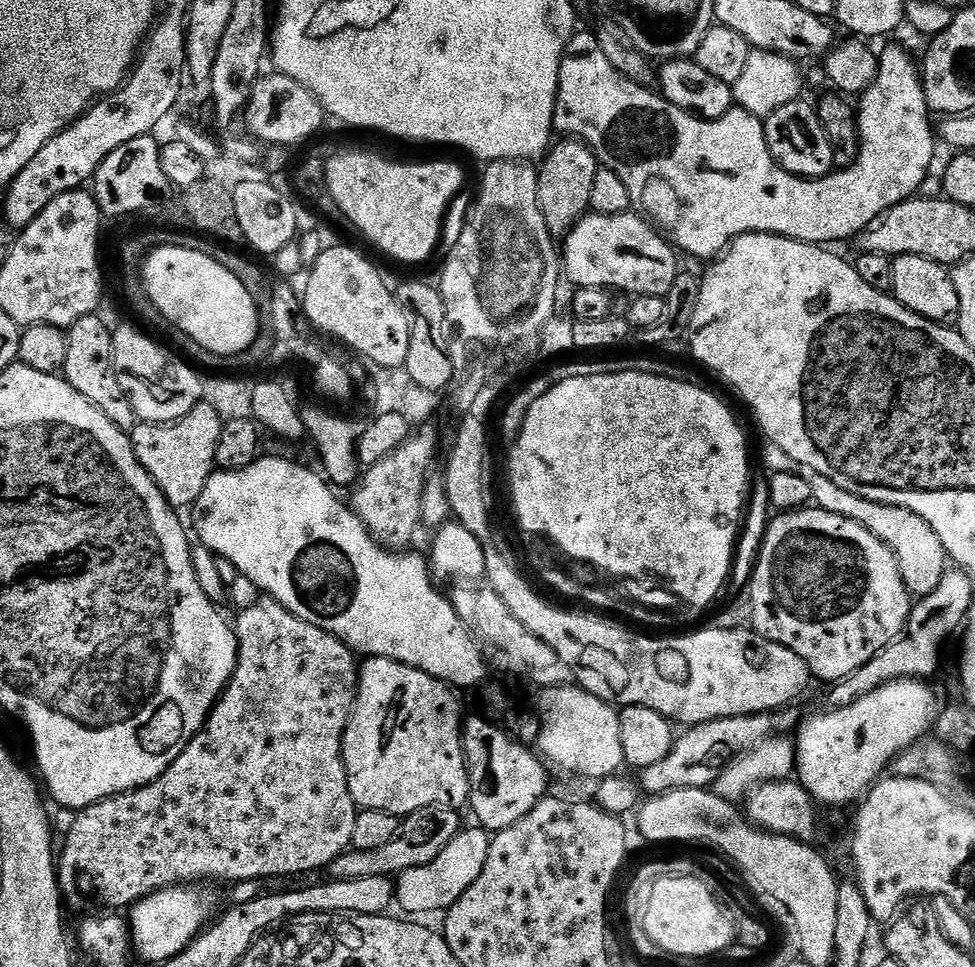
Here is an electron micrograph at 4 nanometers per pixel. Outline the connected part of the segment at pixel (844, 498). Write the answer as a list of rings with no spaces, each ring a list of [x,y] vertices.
[[[813,475],[811,481],[815,507],[830,510],[830,514],[842,514],[842,518],[850,518],[866,526],[870,534],[878,537],[895,554],[904,585],[913,597],[925,596],[938,587],[938,582],[942,582],[944,577],[949,559],[938,534],[930,530],[930,522],[926,522],[926,518],[918,518],[918,514],[905,512],[898,506],[886,506],[858,498],[858,494],[850,494],[850,490],[842,490],[842,486],[834,486],[830,478]]]

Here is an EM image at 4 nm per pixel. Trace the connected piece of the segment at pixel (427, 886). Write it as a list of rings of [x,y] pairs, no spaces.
[[[479,826],[471,827],[462,828],[433,862],[411,867],[398,875],[394,882],[394,902],[405,915],[422,918],[424,914],[447,911],[478,880],[486,864],[491,835]]]

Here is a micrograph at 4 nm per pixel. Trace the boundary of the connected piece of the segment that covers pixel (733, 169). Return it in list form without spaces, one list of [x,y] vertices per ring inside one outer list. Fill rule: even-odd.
[[[591,31],[584,32],[579,36],[579,34],[573,35],[570,40],[571,47],[576,48],[590,48],[589,52],[576,52],[573,54],[565,55],[564,59],[560,61],[560,85],[558,86],[558,90],[556,91],[556,113],[554,114],[554,118],[552,119],[552,127],[555,129],[557,133],[561,137],[564,138],[572,138],[575,137],[578,133],[579,139],[583,140],[585,144],[591,148],[593,154],[595,154],[597,161],[603,167],[609,168],[610,170],[614,170],[614,174],[618,174],[618,178],[622,178],[622,182],[626,185],[626,190],[630,190],[630,202],[632,203],[632,208],[635,209],[639,215],[643,216],[645,220],[648,221],[649,224],[653,225],[657,232],[660,233],[661,236],[664,237],[665,240],[668,241],[669,244],[675,246],[681,253],[684,252],[688,256],[697,256],[698,259],[704,260],[703,262],[711,261],[713,258],[719,257],[721,253],[723,253],[724,249],[728,247],[729,244],[732,243],[733,240],[738,239],[739,236],[745,236],[746,234],[750,234],[751,232],[768,232],[772,236],[785,236],[786,238],[790,238],[791,240],[801,240],[803,244],[818,244],[821,246],[832,246],[832,243],[835,240],[848,240],[851,241],[853,238],[860,235],[861,232],[867,230],[867,228],[871,228],[873,224],[879,221],[880,217],[884,215],[885,212],[888,211],[889,208],[893,208],[894,206],[898,206],[903,200],[913,199],[917,195],[916,192],[920,187],[924,184],[924,179],[928,176],[928,167],[932,164],[932,159],[936,156],[936,144],[938,145],[938,136],[934,131],[934,124],[932,128],[932,120],[933,117],[930,115],[928,111],[928,103],[926,102],[926,94],[924,93],[924,85],[922,83],[922,72],[918,67],[917,61],[916,64],[912,61],[912,56],[907,52],[904,48],[888,48],[885,52],[881,51],[879,53],[880,58],[880,69],[878,70],[878,74],[874,78],[874,82],[871,84],[869,88],[864,91],[864,95],[859,97],[858,100],[858,111],[856,114],[856,125],[858,126],[858,130],[860,131],[860,148],[856,151],[856,161],[850,165],[848,168],[841,168],[839,170],[833,170],[828,173],[826,176],[821,176],[818,180],[805,180],[802,176],[791,176],[789,172],[786,170],[782,170],[779,166],[774,162],[774,158],[770,154],[770,150],[766,146],[766,134],[764,133],[764,120],[758,116],[751,116],[749,112],[744,111],[742,108],[733,107],[731,112],[726,113],[722,118],[718,118],[717,120],[701,120],[699,116],[690,113],[684,112],[678,106],[674,106],[669,100],[665,100],[663,96],[657,94],[655,91],[652,92],[648,88],[643,88],[640,84],[635,84],[632,80],[627,80],[626,77],[620,76],[624,75],[621,72],[621,69],[615,68],[610,62],[610,58],[606,58],[606,54],[600,48],[596,47],[596,37],[593,35]],[[576,80],[584,80],[584,85],[580,88],[580,113],[576,116]]]

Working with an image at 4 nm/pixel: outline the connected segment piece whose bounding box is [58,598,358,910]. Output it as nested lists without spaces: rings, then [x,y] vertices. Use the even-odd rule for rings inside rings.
[[[260,598],[256,604],[249,608],[241,608],[238,612],[237,620],[234,620],[234,631],[236,634],[236,669],[230,678],[230,682],[224,688],[224,692],[220,695],[220,699],[216,701],[212,707],[212,713],[208,716],[208,721],[204,723],[204,728],[195,736],[191,742],[184,748],[184,752],[167,768],[162,775],[154,782],[150,782],[141,788],[135,788],[133,792],[123,792],[117,796],[108,796],[104,800],[100,800],[97,804],[90,805],[89,808],[82,808],[77,811],[77,821],[71,828],[68,836],[63,837],[64,853],[58,856],[58,875],[60,878],[61,889],[65,893],[72,892],[76,888],[76,879],[79,876],[89,876],[92,884],[96,887],[96,892],[100,895],[100,900],[104,904],[109,904],[109,909],[124,910],[136,903],[137,900],[146,898],[150,894],[154,894],[163,888],[174,888],[177,886],[188,886],[193,882],[208,882],[204,880],[228,880],[227,882],[235,882],[238,880],[261,880],[267,882],[271,876],[300,876],[303,872],[316,872],[319,868],[327,869],[333,862],[337,860],[342,853],[352,848],[352,839],[354,838],[354,822],[356,821],[356,813],[358,811],[354,798],[350,794],[350,786],[348,785],[348,775],[346,774],[346,766],[344,765],[344,731],[348,725],[348,720],[352,716],[352,705],[356,703],[356,686],[358,683],[358,656],[353,652],[347,644],[344,644],[334,634],[326,634],[326,630],[318,630],[318,626],[310,626],[310,622],[302,622],[302,618],[294,618],[294,614],[290,614],[290,610],[286,610],[276,600]]]

